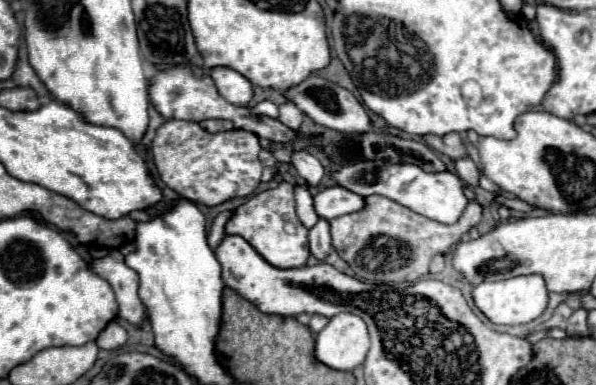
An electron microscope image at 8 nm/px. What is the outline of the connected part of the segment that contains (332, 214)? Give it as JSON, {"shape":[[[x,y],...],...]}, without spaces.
{"shape":[[[341,186],[325,188],[323,192],[319,192],[315,196],[315,212],[327,220],[343,216],[343,214],[359,212],[363,208],[365,208],[365,198],[345,190]]]}

